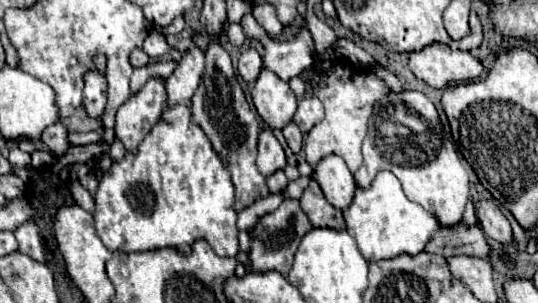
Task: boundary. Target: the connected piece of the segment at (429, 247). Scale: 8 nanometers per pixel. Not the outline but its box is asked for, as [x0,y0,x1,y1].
[425,223,491,259]

